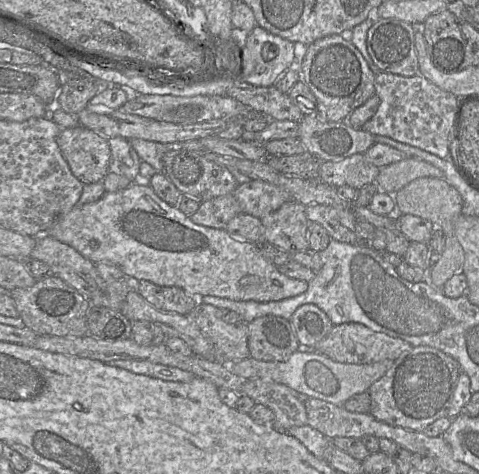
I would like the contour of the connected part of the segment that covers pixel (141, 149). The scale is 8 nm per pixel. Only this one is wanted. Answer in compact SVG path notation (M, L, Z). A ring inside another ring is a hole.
M130 139L129 141L139 155L141 161L150 164L159 173L163 171L163 156L168 151L186 149L196 151L201 155L209 151L202 145L200 140L165 144L143 139Z

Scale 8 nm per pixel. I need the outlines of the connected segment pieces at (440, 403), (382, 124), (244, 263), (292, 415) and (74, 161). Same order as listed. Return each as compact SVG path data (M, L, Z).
M416 346L395 359L386 373L369 388L370 414L392 426L421 432L439 418L448 416L458 376L459 363L430 346Z
M382 72L375 76L375 95L380 100L375 115L362 130L386 136L446 159L449 156L449 137L453 127L456 96L426 80L420 74L403 77Z
M132 183L126 189L116 192L105 192L105 194L95 202L81 206L75 205L69 212L57 218L45 234L74 248L83 257L87 258L94 264L105 262L118 267L122 273L124 273L125 277L130 279L132 282L147 280L159 286L177 287L185 291L188 295L197 298L210 295L234 301L271 302L300 295L308 289L308 282L290 278L279 272L277 267L265 259L261 254L256 243L234 238L224 229L212 228L194 223L190 217L185 215L180 209L175 206L171 206L159 198L149 184Z
M263 379L246 380L241 393L274 413L271 425L278 432L286 432L291 427L308 423L303 397L284 384Z
M83 126L62 129L58 147L73 175L84 185L104 179L109 172L108 139Z

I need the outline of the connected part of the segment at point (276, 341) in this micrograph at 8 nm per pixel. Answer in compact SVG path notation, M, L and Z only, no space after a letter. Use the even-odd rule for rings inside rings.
M266 315L247 326L249 353L256 360L280 362L300 349L294 329L285 318Z

